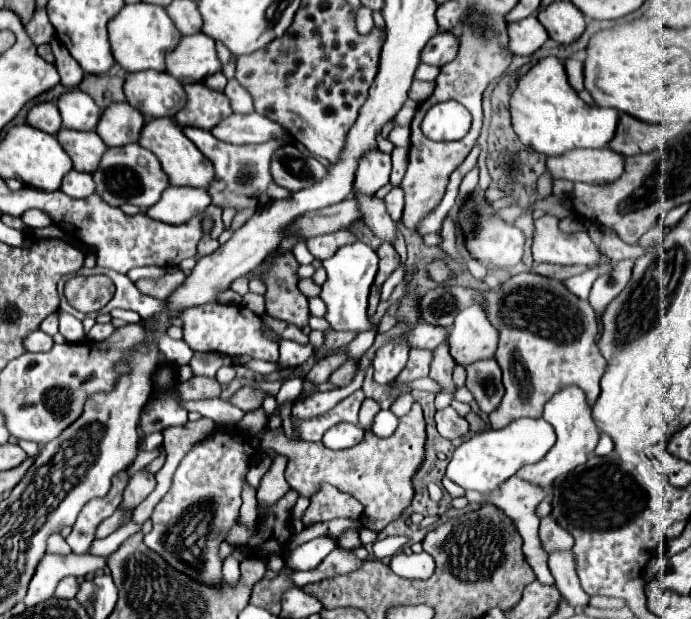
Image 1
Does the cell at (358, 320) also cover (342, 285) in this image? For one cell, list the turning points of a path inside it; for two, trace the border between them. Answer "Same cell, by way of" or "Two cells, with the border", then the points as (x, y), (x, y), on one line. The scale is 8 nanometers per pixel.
Same cell, by way of (349, 302)

